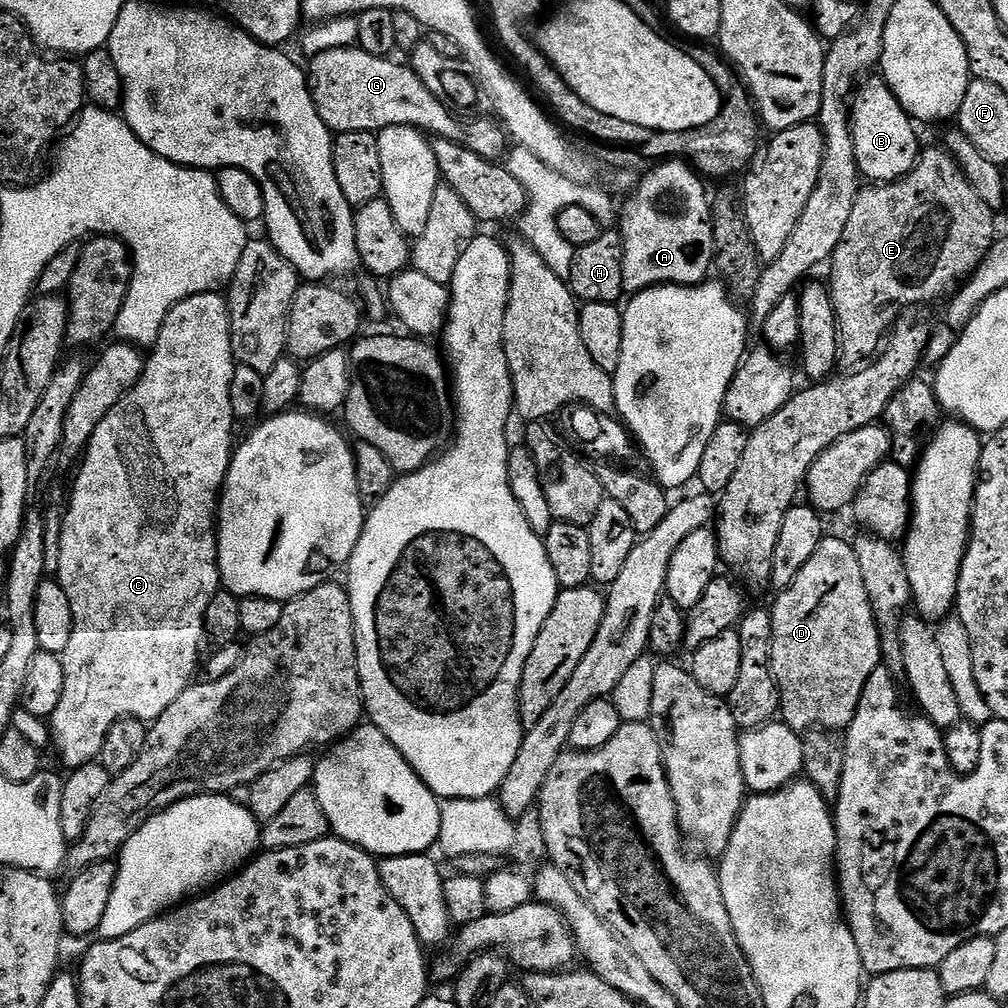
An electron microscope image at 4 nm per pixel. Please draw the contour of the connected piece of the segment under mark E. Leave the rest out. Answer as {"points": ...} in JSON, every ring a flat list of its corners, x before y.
{"points":[[940,146,925,147,914,170,900,180,892,184,873,183,861,187,854,210,850,210,850,222,846,222,842,242,838,242,830,261,830,295,836,315,836,329,840,335,840,364,860,366,871,361,881,351,886,337,907,313,904,312,907,308,951,297,957,285,975,272,996,243,996,216,997,213,986,206,978,194,974,194,974,186,970,186,960,163]]}

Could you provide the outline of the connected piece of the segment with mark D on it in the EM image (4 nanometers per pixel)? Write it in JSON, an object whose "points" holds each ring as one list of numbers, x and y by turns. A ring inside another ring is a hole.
{"points":[[827,535,814,550,814,558,798,570,798,578,777,596,780,597,770,605,773,622,771,666,780,689,783,723,801,734,813,730,847,729,856,717,858,702,870,674,882,664,880,628,872,613,870,598,866,598,862,566,858,566,858,554,854,553,852,544]]}

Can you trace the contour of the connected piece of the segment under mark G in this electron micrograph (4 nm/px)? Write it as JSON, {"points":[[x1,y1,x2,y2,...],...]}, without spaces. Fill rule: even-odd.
{"points":[[358,46,326,50,311,57,312,65,307,65,306,75,308,87,312,89,314,106,318,110,318,118,326,122,326,126,333,134,341,132,374,132,379,133,390,126,410,126,419,128,425,134,441,140,449,140,470,149,474,154,485,156,487,160,496,160,499,157,500,143,506,140,506,132,499,123,491,124,488,120,472,120,468,125,456,117,455,111,449,110,426,86,422,86,422,78,414,74,414,70,407,63,395,64,395,59,386,56,366,54]]}

